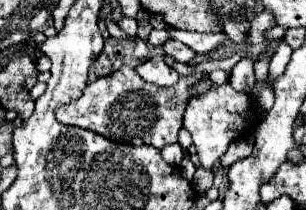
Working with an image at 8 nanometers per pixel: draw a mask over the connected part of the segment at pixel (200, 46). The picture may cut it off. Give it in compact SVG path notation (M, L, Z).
M172 27L168 28L170 37L178 40L197 53L206 54L216 48L216 43L221 43L227 36L220 33L197 33L185 30L179 30Z

